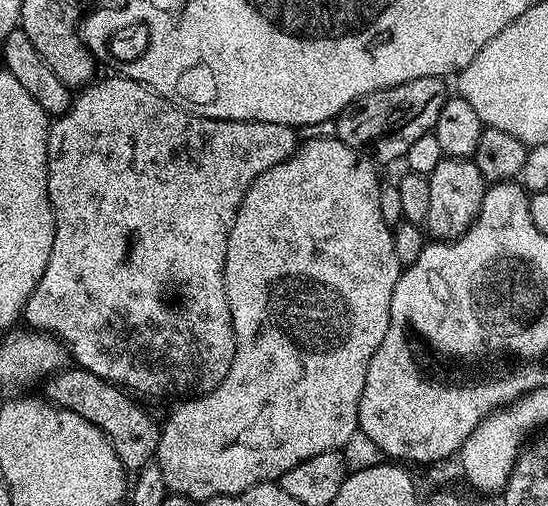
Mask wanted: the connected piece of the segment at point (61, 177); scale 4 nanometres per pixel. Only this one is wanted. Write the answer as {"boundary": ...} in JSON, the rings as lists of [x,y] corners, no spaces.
{"boundary":[[[112,76],[116,77],[108,77],[105,81],[97,80],[81,88],[73,96],[72,106],[49,124],[48,198],[54,215],[54,247],[50,247],[50,263],[46,263],[46,271],[42,271],[38,287],[34,287],[26,303],[22,321],[29,330],[47,333],[58,340],[79,368],[141,398],[179,398],[181,395],[209,393],[218,387],[218,383],[222,383],[222,379],[226,379],[226,371],[230,371],[230,363],[234,363],[236,350],[236,336],[224,282],[226,247],[236,212],[254,179],[258,179],[258,175],[270,171],[270,167],[282,163],[296,152],[297,130],[282,123],[219,121],[213,117],[200,117],[197,113],[190,113],[187,109],[175,105],[173,101],[166,100],[155,88],[147,89],[142,82],[131,81],[128,78],[131,76]]]}

